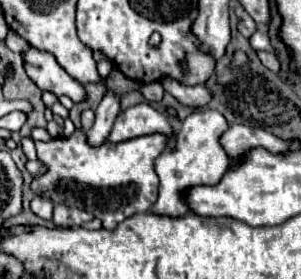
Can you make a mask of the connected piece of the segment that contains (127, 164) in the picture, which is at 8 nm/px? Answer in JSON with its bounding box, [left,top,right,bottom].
[31,129,169,229]

